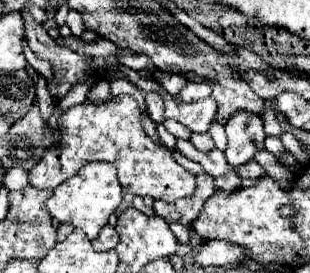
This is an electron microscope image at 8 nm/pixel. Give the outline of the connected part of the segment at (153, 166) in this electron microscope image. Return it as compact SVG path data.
M121 94L105 104L79 104L63 112L59 118L63 140L29 172L29 182L35 188L57 188L69 180L87 162L111 162L117 168L123 190L135 196L151 196L155 200L179 200L195 190L195 176L181 168L167 148L155 148L155 142L143 132L139 106L133 96Z

